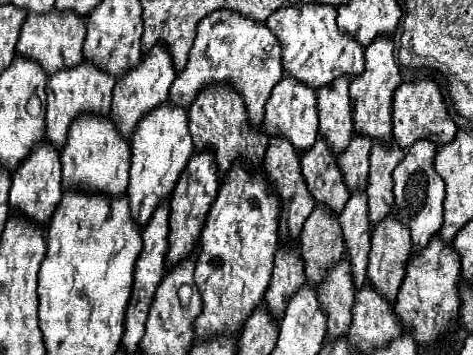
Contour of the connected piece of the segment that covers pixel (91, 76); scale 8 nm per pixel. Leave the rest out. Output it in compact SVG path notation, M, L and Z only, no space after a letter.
M83 59L75 67L65 67L61 71L55 71L49 81L47 81L47 113L45 113L45 125L47 125L47 139L57 145L57 149L63 147L63 141L67 139L67 129L69 123L79 115L79 113L99 113L99 115L109 115L111 109L111 91L115 85L115 75L107 75L97 67L95 63Z

